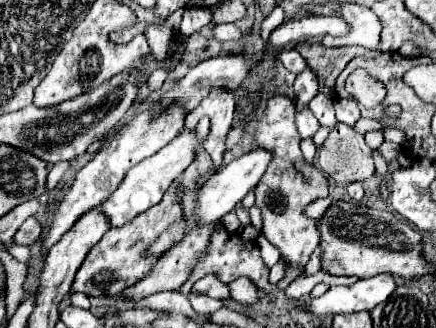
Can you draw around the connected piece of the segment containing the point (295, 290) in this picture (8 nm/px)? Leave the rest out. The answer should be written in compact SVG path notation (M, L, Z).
M319 270L317 274L313 274L313 276L301 276L301 278L297 278L297 280L293 280L289 286L287 286L287 290L285 290L285 294L289 296L289 298L301 298L301 296L309 296L309 292L313 290L313 286L315 284L319 284L319 282L323 282L323 284L327 284L327 286L337 286L337 284L355 284L359 278L345 278L345 276L331 276L329 272L323 272L323 270Z

